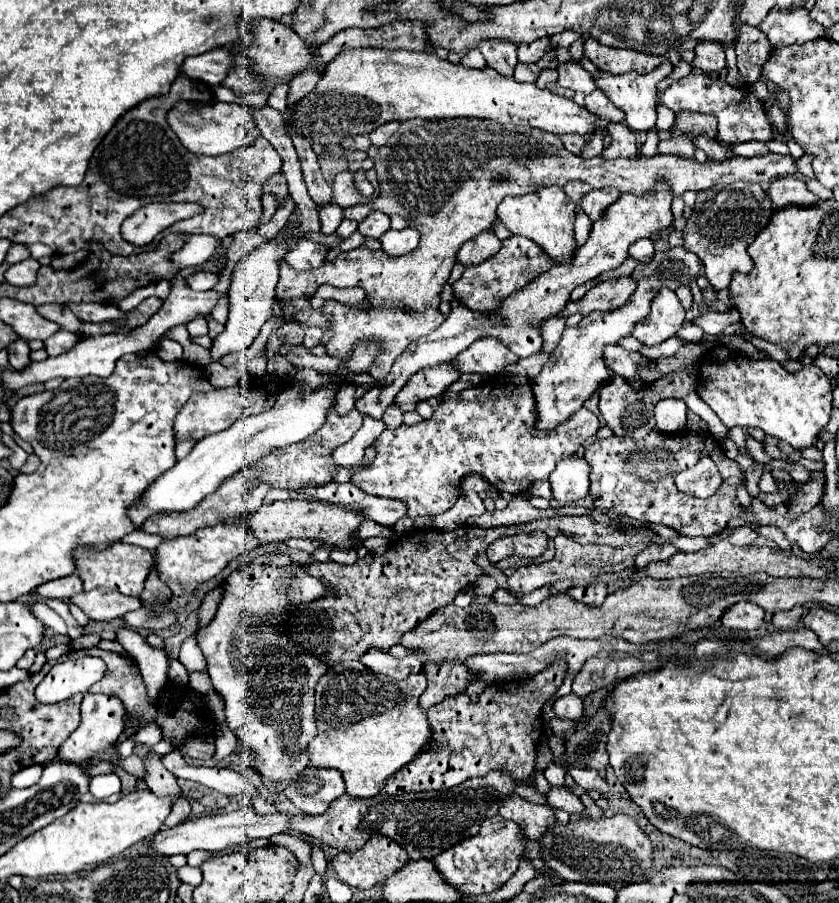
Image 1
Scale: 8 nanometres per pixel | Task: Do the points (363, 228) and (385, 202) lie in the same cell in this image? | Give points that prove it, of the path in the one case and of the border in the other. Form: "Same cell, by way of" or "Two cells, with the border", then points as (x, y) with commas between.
Two cells, with the border (359, 221), (364, 220), (366, 216), (369, 216), (372, 212), (375, 211), (383, 212), (384, 214), (386, 214), (386, 216), (390, 217)

